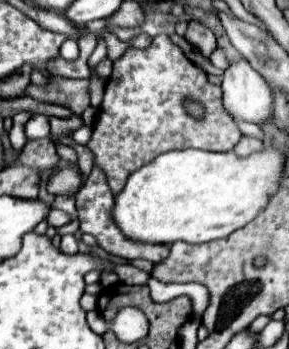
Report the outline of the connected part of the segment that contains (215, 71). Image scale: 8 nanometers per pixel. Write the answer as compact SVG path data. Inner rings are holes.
M173 34L171 36L171 40L175 42L175 44L179 44L183 50L185 50L185 54L199 66L203 71L205 71L207 74L211 75L217 75L217 76L222 76L223 75L223 70L216 68L215 66L212 65L210 62L209 58L205 58L191 42L187 42L183 36L177 36L177 34Z

